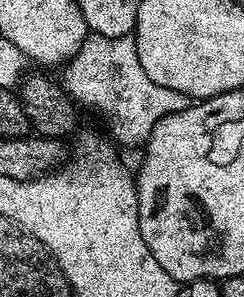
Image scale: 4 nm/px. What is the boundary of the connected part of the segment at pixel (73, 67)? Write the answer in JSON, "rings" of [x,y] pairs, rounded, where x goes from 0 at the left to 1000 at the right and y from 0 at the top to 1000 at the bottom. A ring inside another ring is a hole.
{"rings":[[[365,114],[352,138],[320,158],[316,185],[275,209],[275,232],[254,263],[258,290],[316,350],[340,364],[369,360],[410,380],[451,421],[463,455],[516,488],[594,485],[619,455],[619,434],[689,384],[734,380],[766,364],[779,333],[750,310],[717,306],[697,293],[668,293],[607,266],[586,226],[574,219],[570,189],[557,178],[557,152],[545,121],[475,125]]]}

